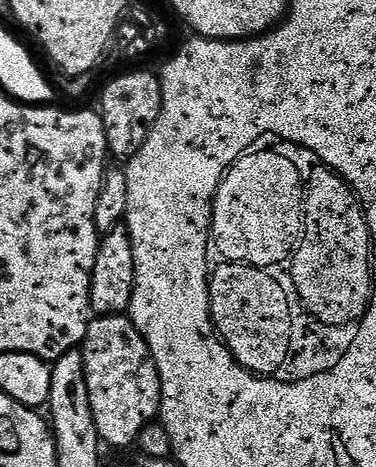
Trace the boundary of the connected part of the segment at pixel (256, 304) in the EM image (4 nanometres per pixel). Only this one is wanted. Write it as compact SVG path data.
M273 262L259 263L259 270L241 266L235 263L234 266L227 266L221 270L211 270L209 276L209 307L217 317L217 322L225 334L225 344L229 346L229 360L233 365L247 368L247 370L273 370L279 366L279 362L285 356L287 342L289 342L289 312L287 302L283 298L283 288L275 278L267 276L267 268Z

